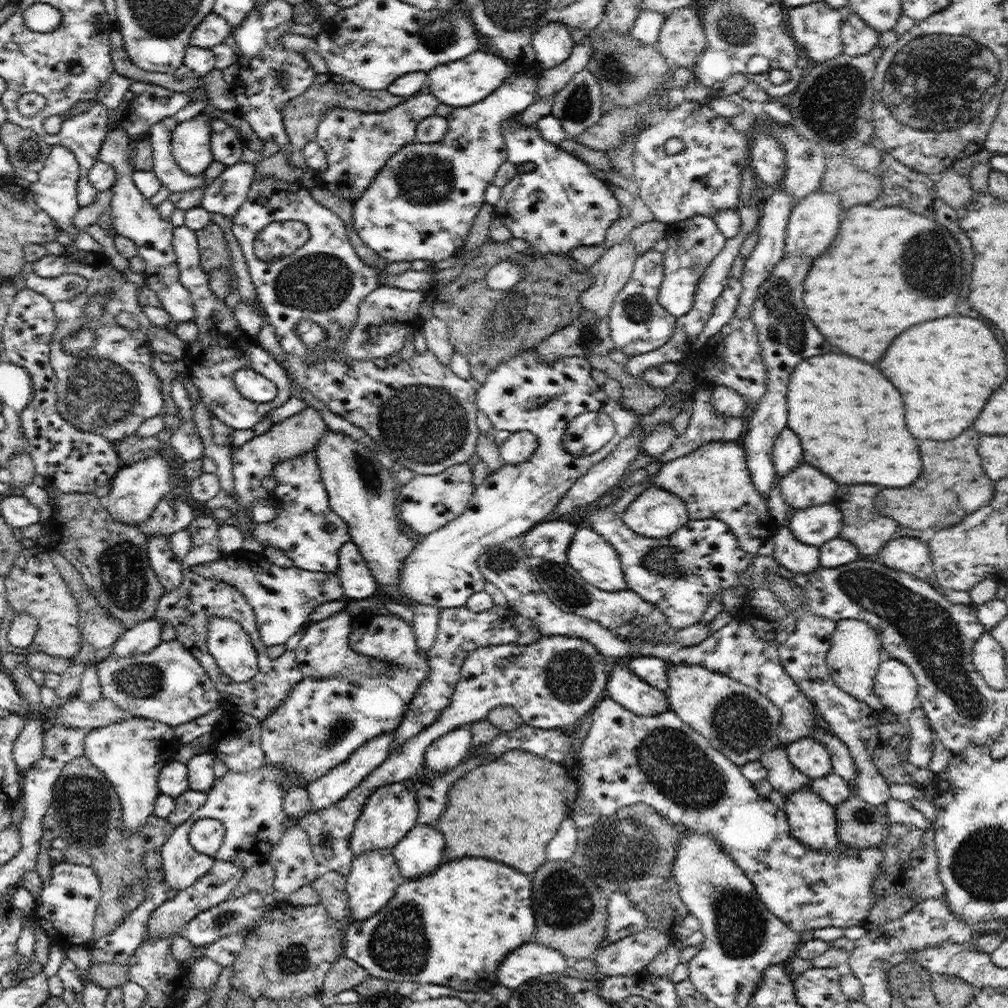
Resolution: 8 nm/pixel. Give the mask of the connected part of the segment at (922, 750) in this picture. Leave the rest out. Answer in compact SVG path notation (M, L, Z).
M922 708L915 709L908 718L910 726L910 749L904 760L918 766L926 767L931 760L934 749L935 733L930 720L924 716Z

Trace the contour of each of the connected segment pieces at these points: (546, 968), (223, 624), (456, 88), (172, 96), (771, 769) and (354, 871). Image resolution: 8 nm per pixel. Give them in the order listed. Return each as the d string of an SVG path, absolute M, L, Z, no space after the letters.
M530 940L508 953L498 971L497 985L514 989L542 974L571 973L570 961L554 948Z
M214 615L208 623L207 648L234 682L250 680L258 673L259 662L251 639L239 622Z
M474 51L466 58L441 64L430 70L428 75L428 87L438 101L453 108L467 107L484 100L490 96L500 84L515 70L510 63L494 53L488 51Z
M134 80L130 90L124 95L122 103L112 113L112 121L115 125L120 125L122 130L128 132L131 138L141 138L146 135L151 126L158 124L166 117L175 116L182 108L186 108L191 101L188 92L176 92L160 85Z
M783 744L764 751L760 755L759 761L767 770L767 780L773 786L773 790L777 790L784 797L811 784L812 780L794 768L794 765L788 760Z
M370 850L355 856L351 863L351 872L347 875L345 887L351 918L362 921L376 915L376 912L380 912L386 902L394 896L396 888L400 887L402 882L405 882L405 879L398 869L398 863L391 850Z

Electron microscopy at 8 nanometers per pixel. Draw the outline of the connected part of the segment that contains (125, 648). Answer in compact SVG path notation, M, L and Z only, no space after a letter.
M156 618L142 620L132 628L126 628L121 638L114 644L112 657L118 659L154 650L163 642L161 632L162 624Z

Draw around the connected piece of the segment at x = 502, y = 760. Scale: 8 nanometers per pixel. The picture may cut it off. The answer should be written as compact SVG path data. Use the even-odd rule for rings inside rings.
M509 750L494 762L482 764L476 770L466 772L450 790L448 808L438 818L438 828L444 832L446 846L444 858L462 858L462 856L482 856L498 860L510 866L520 868L524 874L536 872L534 868L546 862L546 846L558 832L562 820L569 816L566 806L567 768L550 759L544 759L530 751Z

